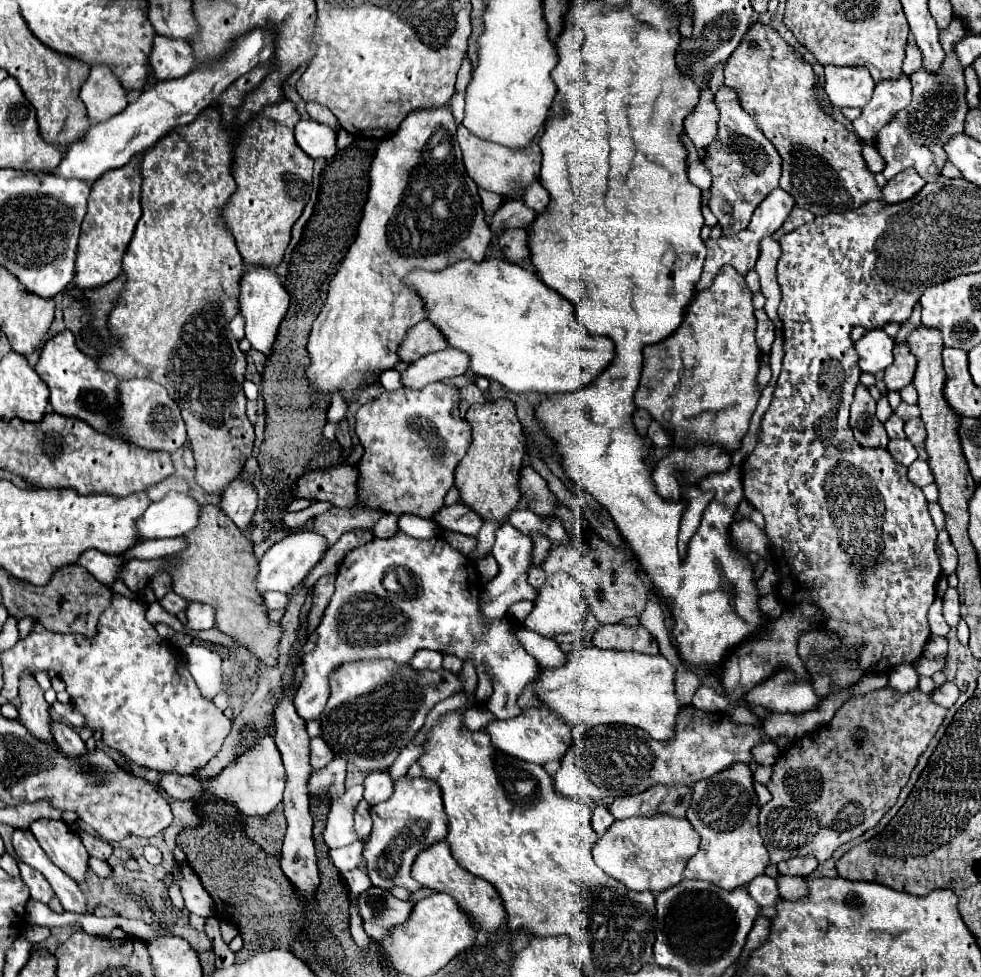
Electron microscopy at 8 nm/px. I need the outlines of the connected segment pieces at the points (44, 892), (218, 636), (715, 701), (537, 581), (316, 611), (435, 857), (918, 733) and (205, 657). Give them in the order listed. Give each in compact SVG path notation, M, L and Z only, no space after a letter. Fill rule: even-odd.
M24 862L18 864L20 866L20 874L22 874L22 880L28 884L30 888L30 894L32 894L32 900L38 900L38 902L44 902L48 904L52 898L54 898L54 890L52 886L48 884L48 880L34 868L28 868Z
M213 627L209 630L204 630L200 632L190 632L188 633L195 638L199 638L203 641L208 641L216 644L221 644L228 649L231 649L233 647L239 647L239 645L232 640L229 636L226 636L225 634L222 634L217 628Z
M702 684L700 688L698 688L698 692L694 694L694 698L692 698L692 704L696 706L696 708L700 708L700 710L710 710L710 714L724 714L728 708L730 708L730 704L728 704L728 700L722 696L722 692L718 692L716 688L712 688L712 686L706 686L706 684Z
M532 568L528 572L528 584L534 588L534 590L540 590L546 582L546 572L542 568Z
M334 574L322 576L314 586L314 606L312 606L310 616L308 616L308 635L314 632L316 624L320 624L320 618L322 618L330 598L332 598L332 594L334 594Z
M438 842L438 844L426 848L416 858L416 862L412 866L412 878L416 882L420 882L422 888L450 894L456 900L456 904L460 904L460 908L466 912L470 922L476 924L478 930L482 930L482 932L496 930L506 918L506 912L504 912L504 906L502 906L502 898L498 896L496 888L492 888L490 882L486 882L486 880L482 880L478 876L472 876L470 872L460 868L458 862L452 858L450 848L448 848L446 842Z
M880 688L850 698L842 704L830 724L806 734L794 742L796 746L780 752L772 766L772 778L766 784L772 800L760 808L760 836L764 838L764 846L770 854L770 864L796 856L814 856L818 862L824 862L838 846L874 828L894 806L900 790L906 786L918 758L934 738L944 716L946 708L936 706L932 696L920 692L920 688L910 690L908 694L896 694L892 688ZM858 728L866 728L866 740L860 746L852 742L852 734Z
M188 644L182 648L182 656L200 692L204 692L208 700L212 700L216 694L222 692L222 672L220 672L222 660L216 652L208 650L206 646Z

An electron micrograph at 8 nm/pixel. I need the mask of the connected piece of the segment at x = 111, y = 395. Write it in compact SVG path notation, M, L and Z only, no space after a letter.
M62 330L44 344L34 370L48 384L50 404L56 414L80 418L92 428L112 434L110 422L116 420L118 412L118 378L112 372L100 370L92 358L82 354L76 348L74 334L70 330Z

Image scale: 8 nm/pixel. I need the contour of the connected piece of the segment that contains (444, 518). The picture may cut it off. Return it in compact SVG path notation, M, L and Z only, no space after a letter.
M462 502L452 504L452 506L444 506L432 518L440 528L454 530L454 532L460 532L460 534L466 534L466 536L476 536L480 526L484 524L484 520Z

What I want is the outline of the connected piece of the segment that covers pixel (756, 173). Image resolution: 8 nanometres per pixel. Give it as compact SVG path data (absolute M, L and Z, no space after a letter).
M720 86L716 92L716 106L720 110L720 130L704 156L704 164L712 172L710 206L724 234L736 234L748 226L758 202L778 186L780 154L776 152L774 144L758 130L754 118L740 108L738 96L732 88Z

